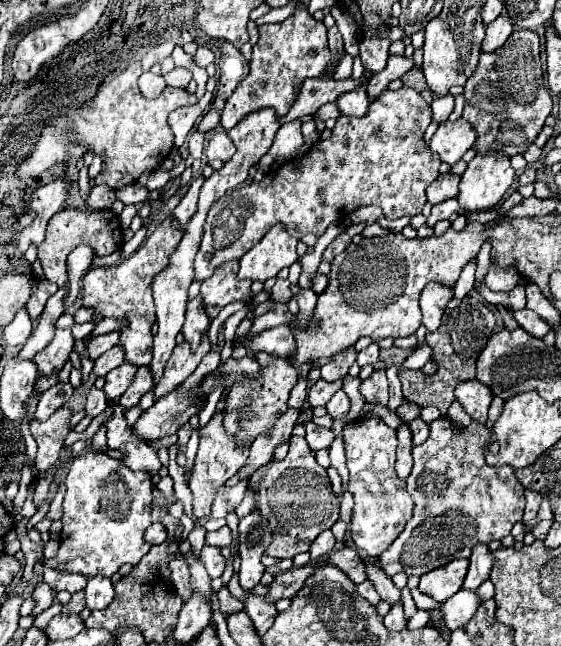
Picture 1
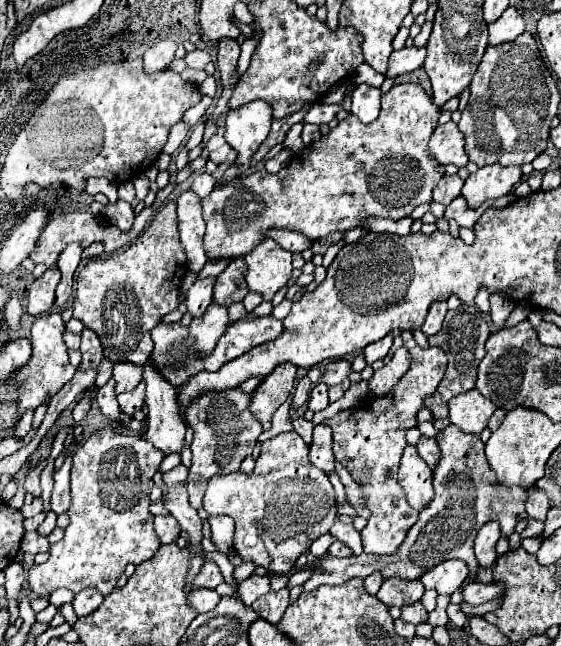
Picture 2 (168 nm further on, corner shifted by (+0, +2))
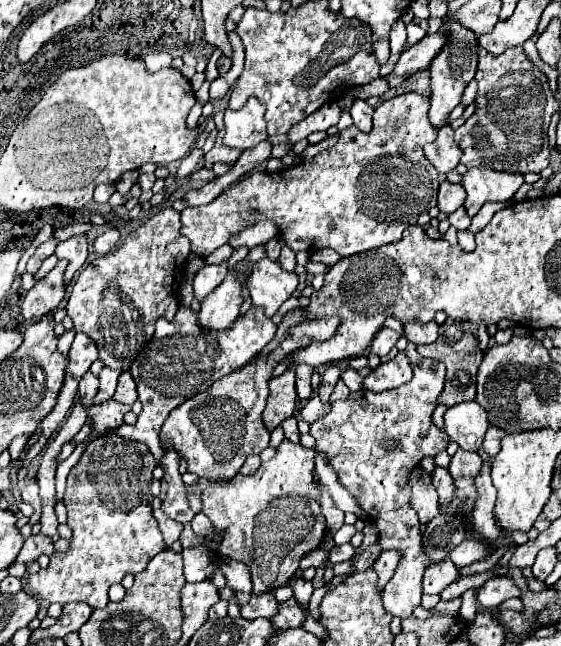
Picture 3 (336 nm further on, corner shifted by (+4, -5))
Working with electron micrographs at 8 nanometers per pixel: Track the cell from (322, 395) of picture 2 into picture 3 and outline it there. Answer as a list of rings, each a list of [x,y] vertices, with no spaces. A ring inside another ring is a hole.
[[[312,396],[312,398],[304,404],[300,416],[302,416],[302,420],[306,420],[308,424],[312,424],[314,420],[318,420],[320,416],[324,416],[324,414],[328,414],[328,412],[330,412],[330,404],[320,402],[318,396]]]

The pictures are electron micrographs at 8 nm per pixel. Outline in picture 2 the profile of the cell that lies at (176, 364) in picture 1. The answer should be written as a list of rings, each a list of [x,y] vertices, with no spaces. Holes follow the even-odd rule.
[[[212,303],[206,309],[206,315],[202,319],[192,319],[188,331],[190,337],[194,339],[192,349],[196,351],[196,355],[210,355],[210,351],[214,351],[220,335],[226,331],[228,327],[228,307],[218,307],[216,303]]]

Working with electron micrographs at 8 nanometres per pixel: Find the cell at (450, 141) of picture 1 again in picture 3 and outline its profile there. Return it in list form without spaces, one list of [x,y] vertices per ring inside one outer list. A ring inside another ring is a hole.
[[[444,126],[442,130],[438,130],[436,142],[426,144],[424,146],[424,154],[436,166],[436,170],[442,172],[442,174],[446,174],[452,168],[456,168],[458,162],[460,162],[462,150],[454,142],[454,130],[450,126]]]

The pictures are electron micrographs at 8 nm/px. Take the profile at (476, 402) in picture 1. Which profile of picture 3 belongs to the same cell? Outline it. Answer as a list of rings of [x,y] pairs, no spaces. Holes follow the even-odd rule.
[[[474,400],[448,408],[444,422],[450,440],[454,440],[462,450],[480,450],[486,428],[490,426],[486,410]]]

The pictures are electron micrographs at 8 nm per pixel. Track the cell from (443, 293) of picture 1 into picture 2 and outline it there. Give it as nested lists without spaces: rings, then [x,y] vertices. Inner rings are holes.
[[[434,301],[428,309],[428,315],[426,315],[426,321],[422,325],[422,331],[426,335],[434,335],[440,331],[442,327],[442,321],[444,321],[444,315],[446,315],[446,301]]]

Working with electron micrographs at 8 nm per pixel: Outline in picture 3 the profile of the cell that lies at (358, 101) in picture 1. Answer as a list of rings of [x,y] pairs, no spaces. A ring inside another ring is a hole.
[[[356,100],[354,106],[352,106],[352,110],[350,110],[354,126],[358,130],[362,130],[362,132],[370,132],[372,130],[372,112],[374,112],[374,108],[368,102]]]

